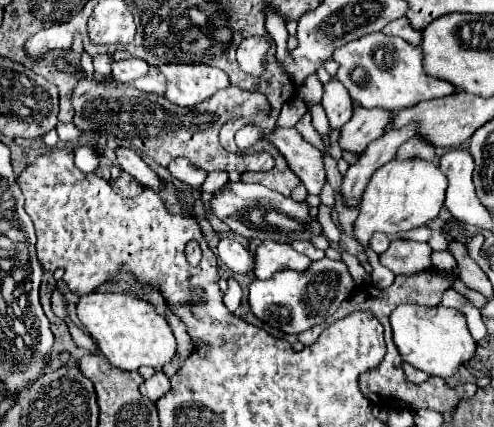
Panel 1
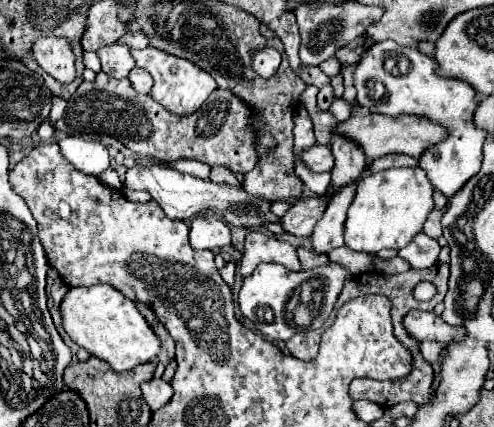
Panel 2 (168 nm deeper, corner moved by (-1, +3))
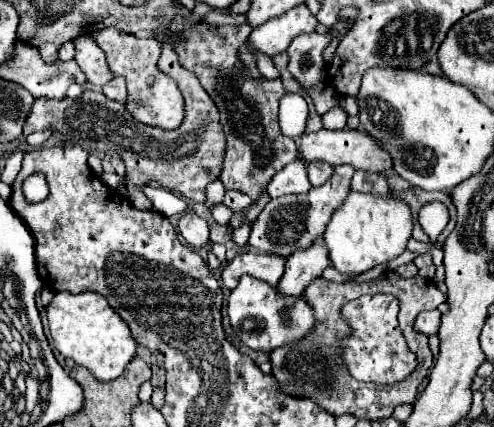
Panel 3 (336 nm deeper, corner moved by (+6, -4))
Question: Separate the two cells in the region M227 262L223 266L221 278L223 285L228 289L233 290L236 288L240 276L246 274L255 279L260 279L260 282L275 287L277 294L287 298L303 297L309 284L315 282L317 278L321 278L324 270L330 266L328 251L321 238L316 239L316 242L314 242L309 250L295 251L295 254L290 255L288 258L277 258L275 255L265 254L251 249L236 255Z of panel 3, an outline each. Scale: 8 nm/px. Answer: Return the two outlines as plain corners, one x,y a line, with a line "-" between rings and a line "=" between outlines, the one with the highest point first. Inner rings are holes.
316,239
309,250
295,251
285,258
284,274
275,286
277,294
287,298
303,297
309,284
321,278
328,266
328,251
323,239
=
254,251
242,252
223,266
221,272
222,283
233,290
239,282
240,276
250,275
260,282
275,287
285,271
285,258

